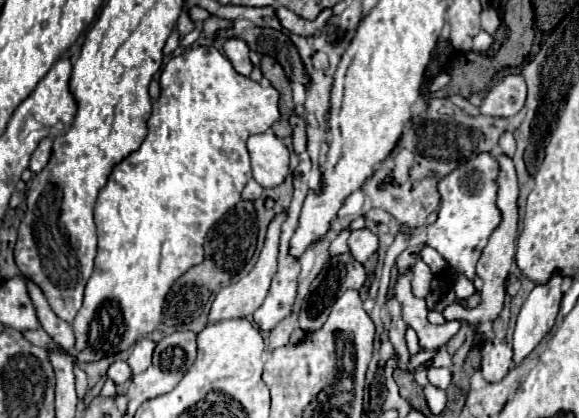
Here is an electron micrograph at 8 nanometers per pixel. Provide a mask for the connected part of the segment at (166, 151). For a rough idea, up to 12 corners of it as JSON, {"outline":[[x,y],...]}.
{"outline":[[189,48],[99,190],[73,320],[93,362],[151,334],[251,178],[279,92]]}

